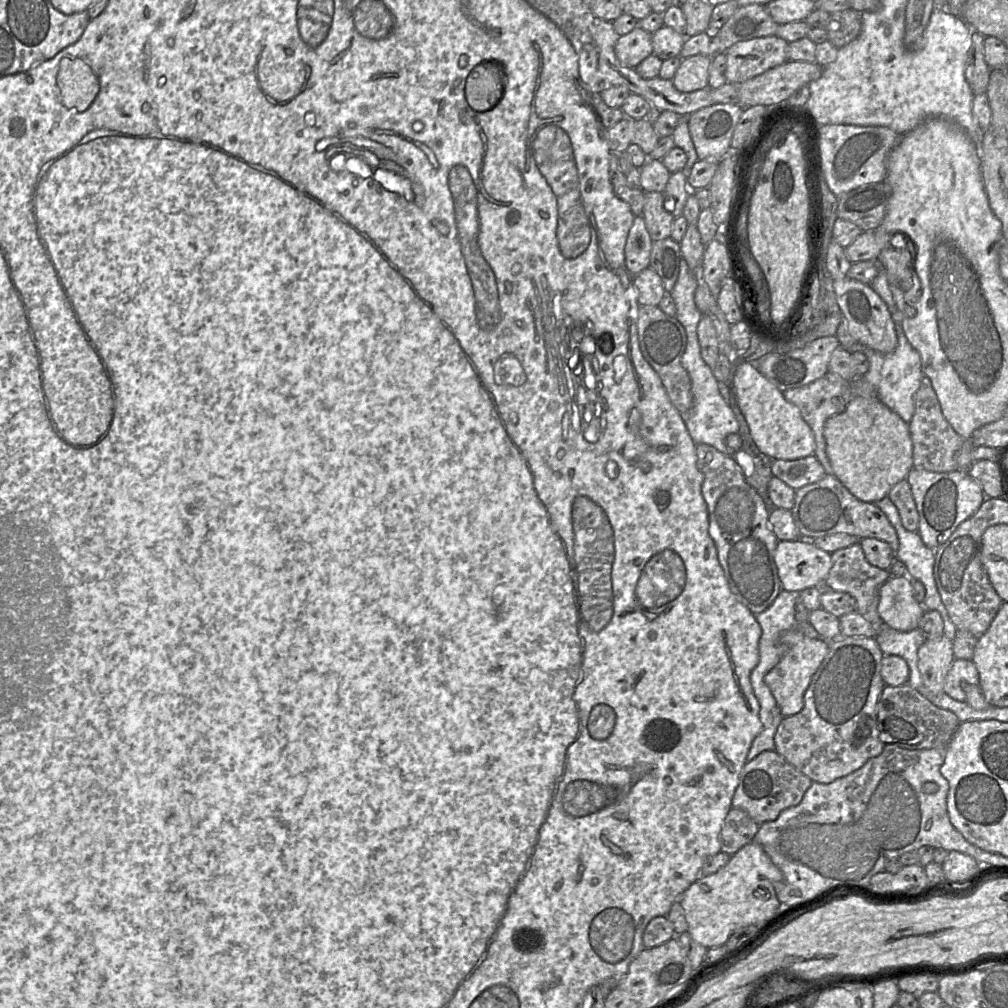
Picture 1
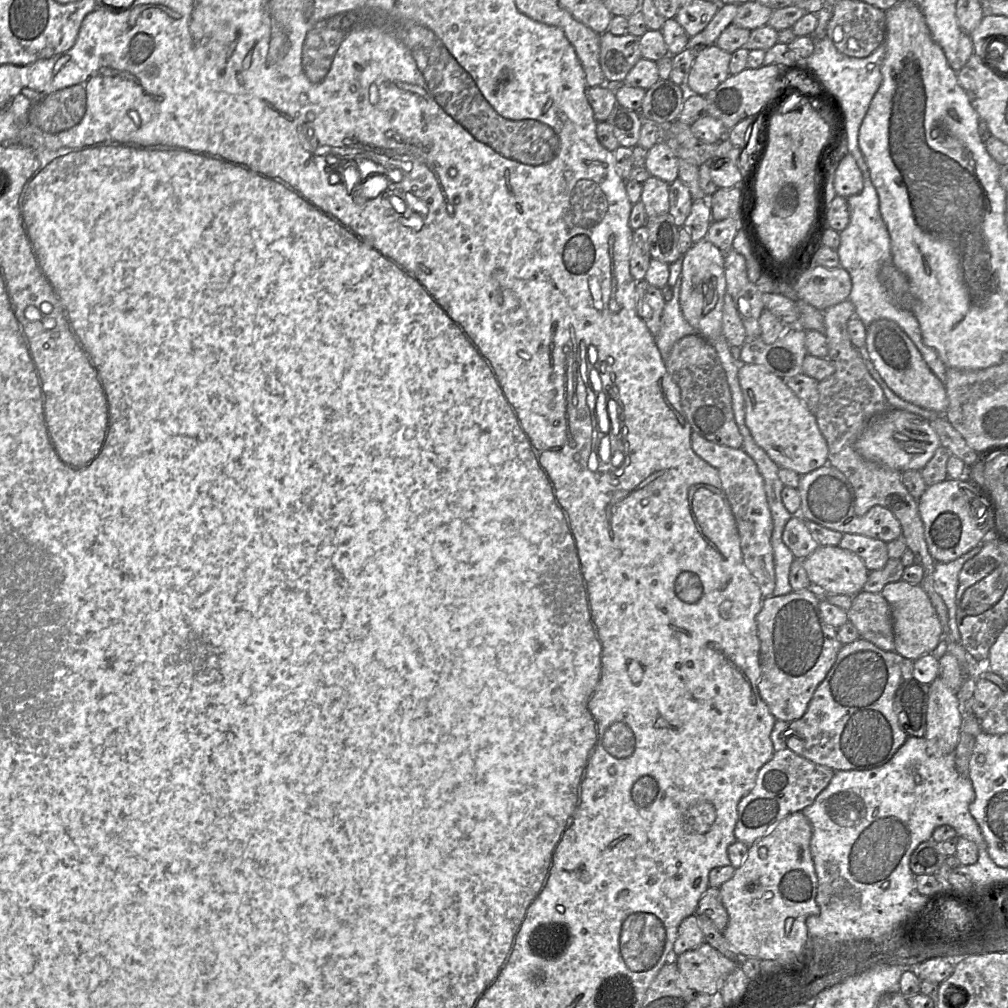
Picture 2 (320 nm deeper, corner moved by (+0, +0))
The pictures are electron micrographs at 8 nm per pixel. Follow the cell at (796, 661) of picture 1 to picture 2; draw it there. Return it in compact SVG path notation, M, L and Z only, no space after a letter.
M815 587L765 597L756 616L760 640L761 677L758 691L771 714L792 722L803 716L812 696L834 665L843 644L837 631L827 625L819 610L822 597Z

